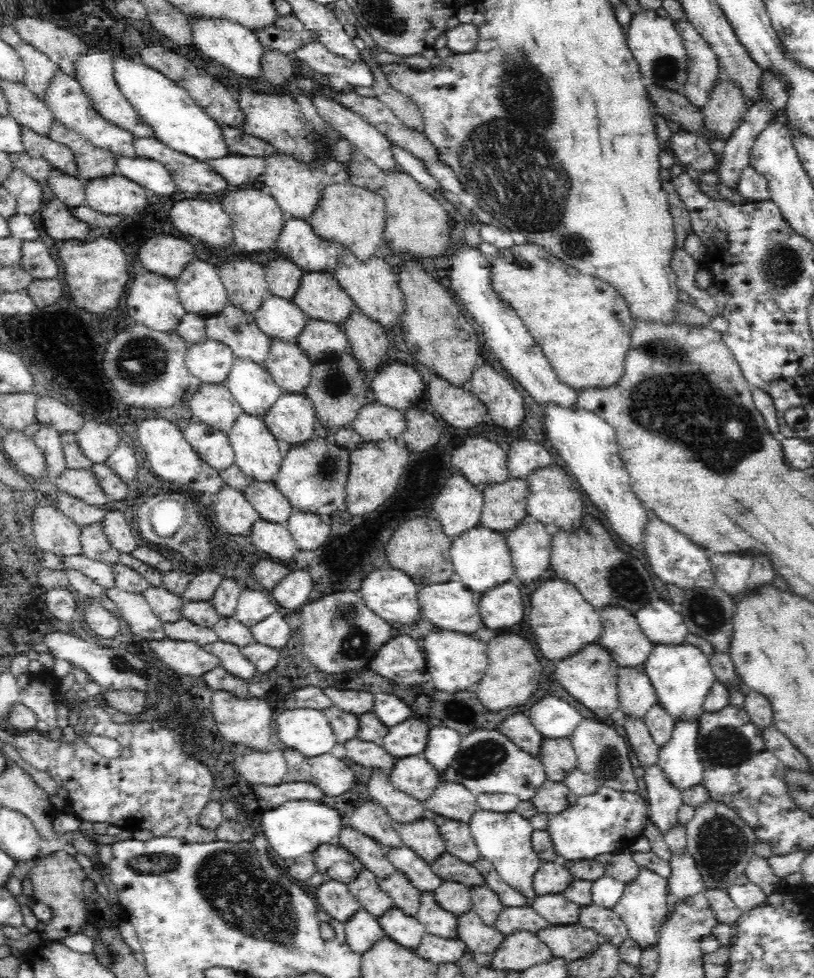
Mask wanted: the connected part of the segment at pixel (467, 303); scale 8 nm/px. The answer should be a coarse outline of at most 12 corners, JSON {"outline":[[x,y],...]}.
{"outline":[[464,244],[449,278],[485,345],[540,406],[576,408],[524,321]]}

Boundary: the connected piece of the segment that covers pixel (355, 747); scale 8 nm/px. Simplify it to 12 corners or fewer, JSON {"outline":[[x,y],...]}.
{"outline":[[345,742],[347,760],[390,772],[394,756],[375,742]]}

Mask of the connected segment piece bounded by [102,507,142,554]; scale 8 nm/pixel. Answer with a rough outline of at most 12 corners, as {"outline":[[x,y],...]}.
{"outline":[[107,508],[104,535],[119,554],[142,543],[124,514]]}

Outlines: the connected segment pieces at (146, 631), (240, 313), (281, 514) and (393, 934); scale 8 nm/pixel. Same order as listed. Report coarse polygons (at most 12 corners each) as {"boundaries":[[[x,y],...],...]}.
{"boundaries":[[[108,588],[130,632],[154,640],[167,637],[164,622],[143,594]],[[233,304],[205,317],[206,334],[262,364],[271,338]],[[250,480],[244,497],[261,520],[286,524],[293,507],[274,481]],[[394,906],[377,919],[387,938],[415,950],[427,933]]]}

